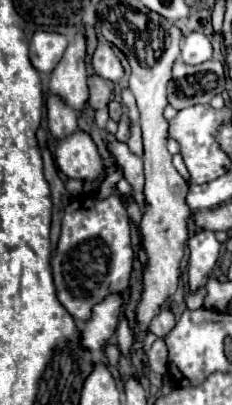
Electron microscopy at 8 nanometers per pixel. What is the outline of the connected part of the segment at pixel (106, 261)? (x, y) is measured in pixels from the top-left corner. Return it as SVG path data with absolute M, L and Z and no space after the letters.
M116 195L100 201L94 198L84 197L70 201L62 219L58 251L52 259L56 295L68 313L80 321L86 321L86 317L90 317L90 309L102 301L106 293L128 289L134 261L130 243L130 217L124 203Z

